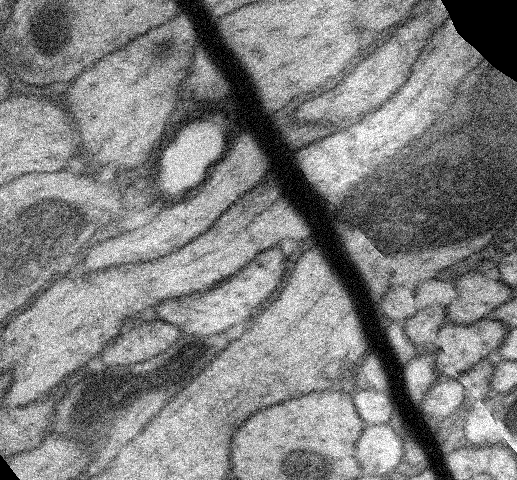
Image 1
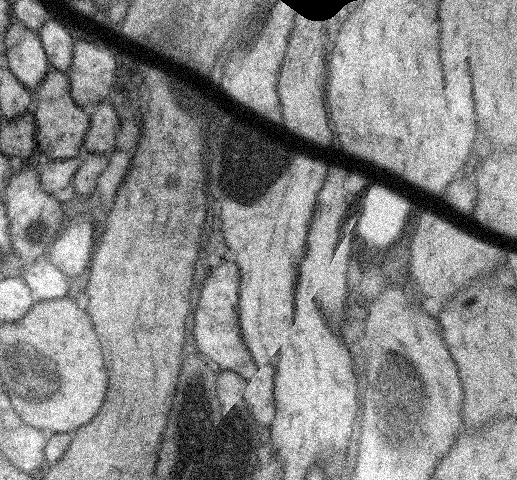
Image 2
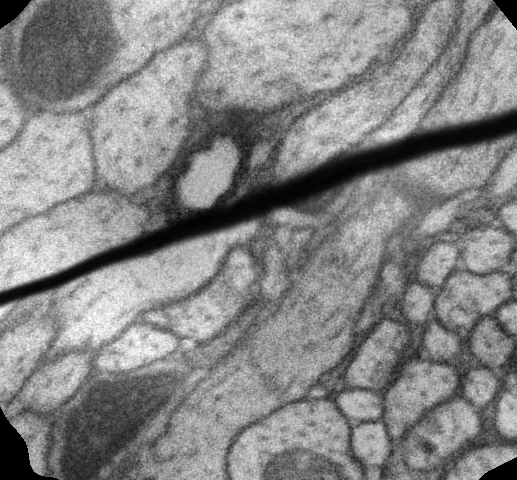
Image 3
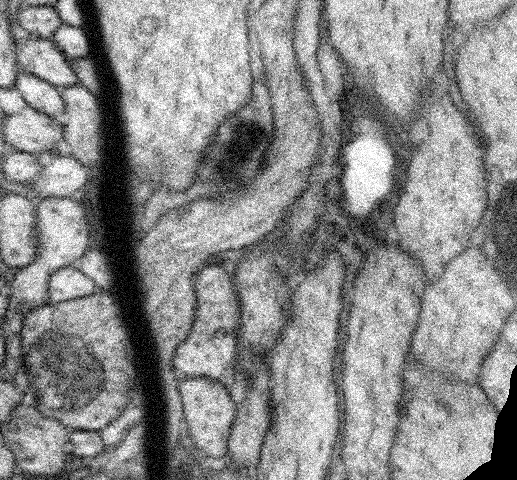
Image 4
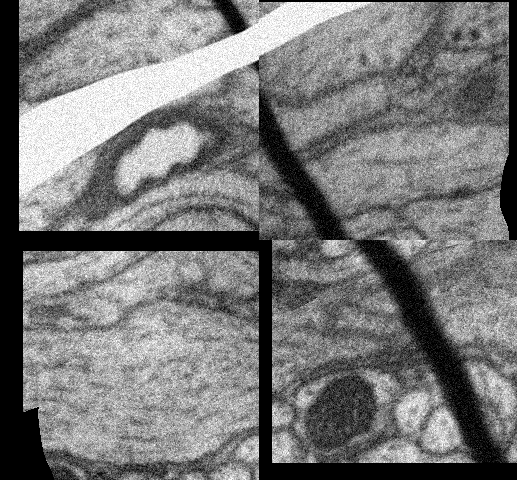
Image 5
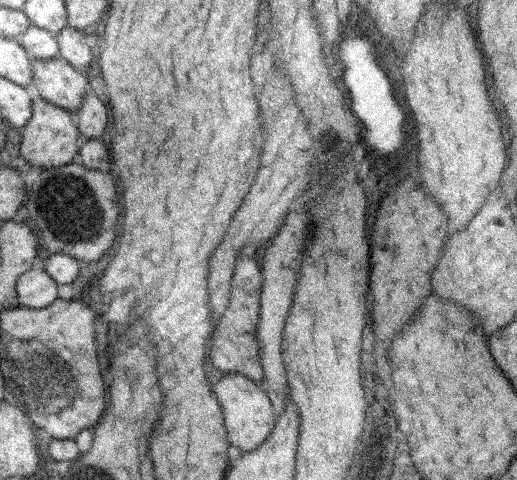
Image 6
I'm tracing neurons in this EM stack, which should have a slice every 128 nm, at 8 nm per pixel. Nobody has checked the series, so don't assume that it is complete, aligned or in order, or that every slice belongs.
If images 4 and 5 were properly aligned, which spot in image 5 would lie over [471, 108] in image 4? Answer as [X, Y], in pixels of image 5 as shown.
[70, 23]

